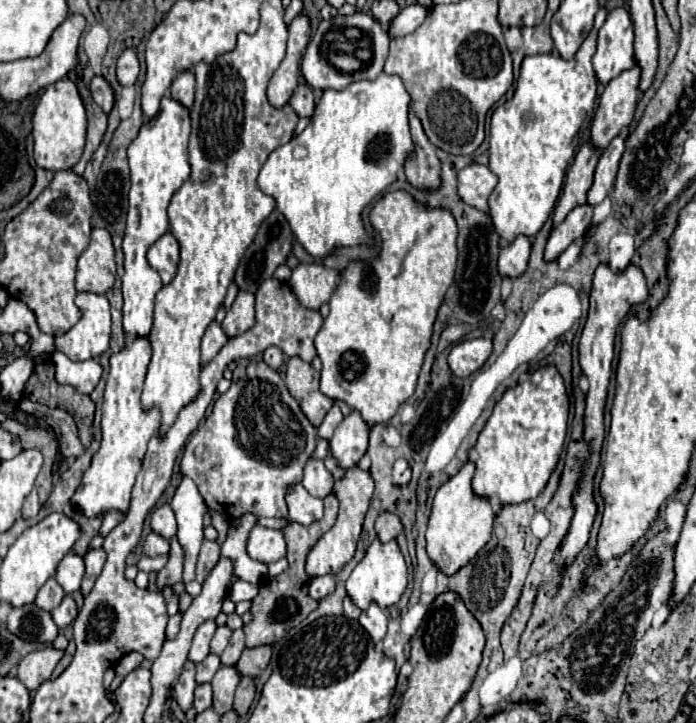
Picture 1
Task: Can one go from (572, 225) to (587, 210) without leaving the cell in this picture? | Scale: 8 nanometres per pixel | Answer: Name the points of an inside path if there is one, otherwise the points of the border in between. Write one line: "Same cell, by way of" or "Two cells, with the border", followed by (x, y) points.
Same cell, by way of (580, 211)

